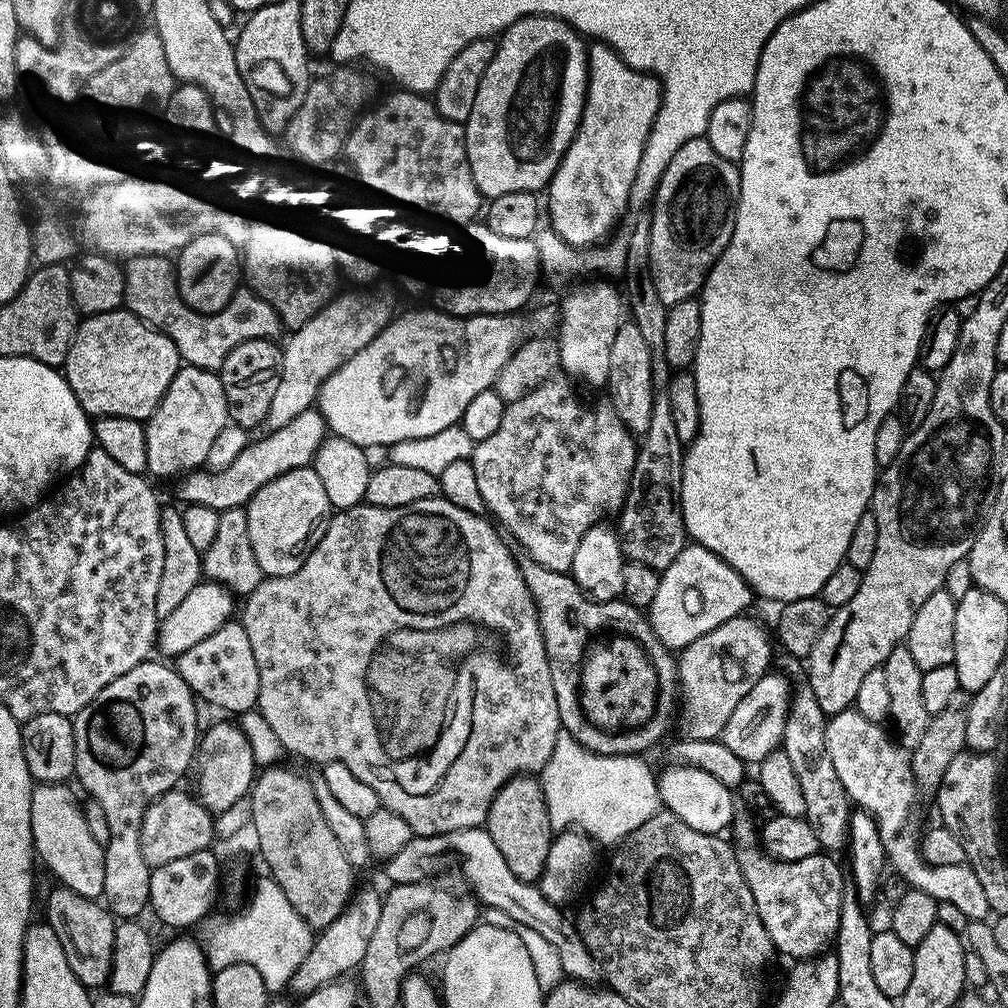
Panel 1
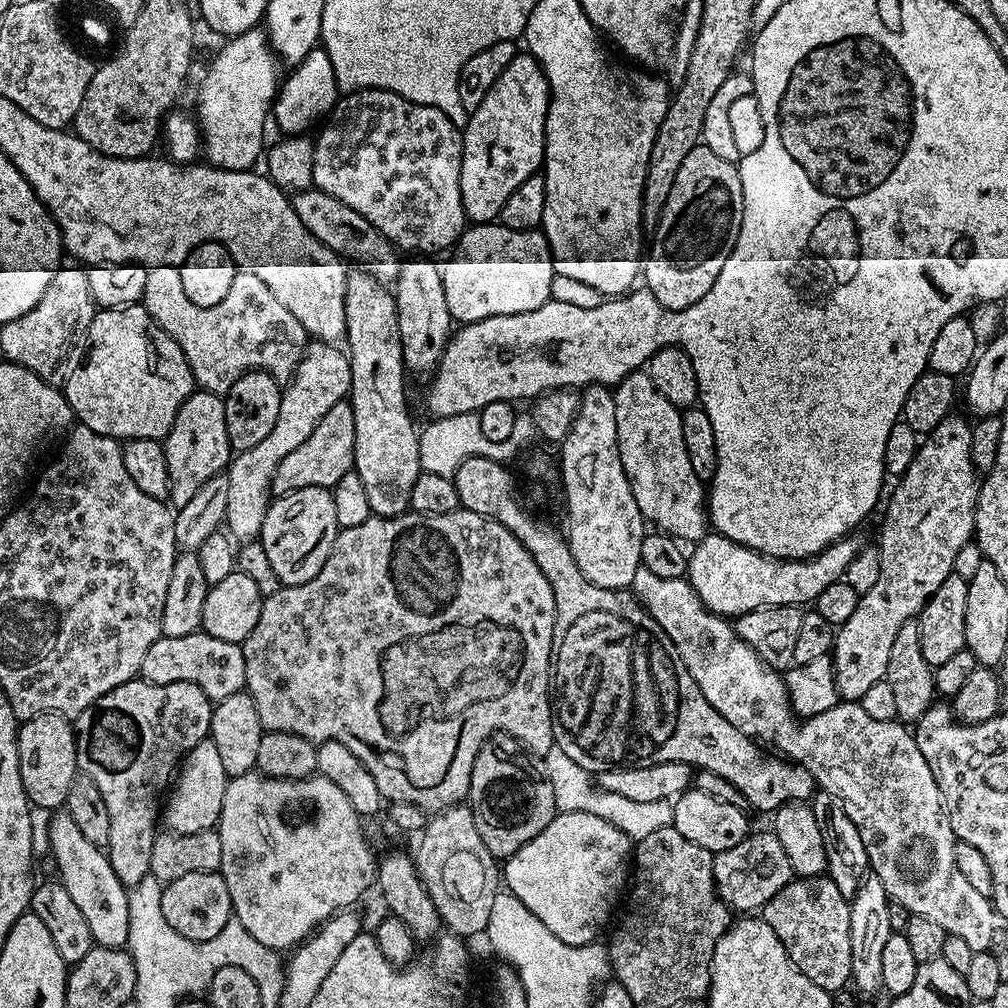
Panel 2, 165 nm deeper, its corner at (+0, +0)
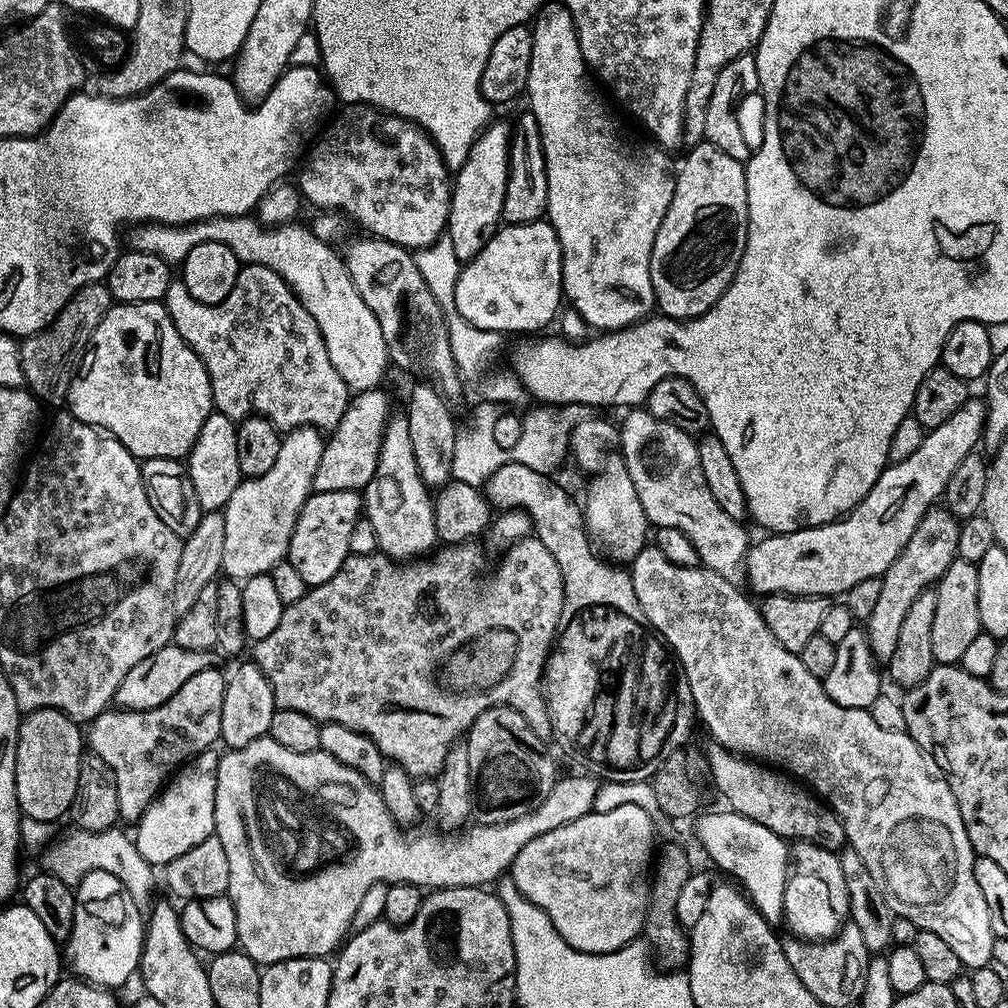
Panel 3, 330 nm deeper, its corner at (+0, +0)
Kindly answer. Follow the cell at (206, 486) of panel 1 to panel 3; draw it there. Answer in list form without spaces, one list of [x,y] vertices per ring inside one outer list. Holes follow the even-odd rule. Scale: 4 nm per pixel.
[[[383,387],[371,388],[365,392],[357,392],[351,397],[346,414],[338,422],[338,426],[331,429],[330,435],[325,439],[322,459],[318,462],[318,470],[314,470],[312,486],[318,492],[333,492],[334,490],[362,490],[374,478],[374,470],[378,466],[378,454],[384,437],[384,427],[388,425],[390,409],[388,409],[388,396]]]

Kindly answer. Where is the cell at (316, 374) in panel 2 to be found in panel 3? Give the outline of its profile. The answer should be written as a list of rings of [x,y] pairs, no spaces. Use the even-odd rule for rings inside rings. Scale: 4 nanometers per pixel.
[[[293,428],[281,439],[274,466],[258,478],[241,479],[238,490],[230,494],[230,502],[222,510],[226,543],[222,545],[220,563],[227,579],[243,582],[255,576],[269,575],[273,566],[287,557],[290,534],[294,534],[298,514],[314,491],[312,479],[322,459],[324,442],[321,429]]]

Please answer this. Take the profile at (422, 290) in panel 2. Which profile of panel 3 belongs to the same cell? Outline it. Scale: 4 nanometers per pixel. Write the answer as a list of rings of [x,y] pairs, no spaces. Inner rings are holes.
[[[416,382],[408,396],[406,415],[410,422],[410,442],[414,445],[414,460],[429,490],[438,490],[452,479],[454,442],[458,431],[456,416],[443,392],[431,382]]]

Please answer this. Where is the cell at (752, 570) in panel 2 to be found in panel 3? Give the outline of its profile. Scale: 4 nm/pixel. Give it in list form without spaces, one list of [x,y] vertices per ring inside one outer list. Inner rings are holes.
[[[969,398],[942,426],[925,435],[915,454],[903,462],[889,464],[878,482],[874,482],[870,494],[839,520],[793,532],[768,534],[765,540],[757,544],[755,541],[744,559],[747,587],[760,592],[761,597],[780,592],[784,596],[836,598],[839,592],[847,594],[850,586],[858,586],[866,578],[883,576],[894,558],[902,554],[906,542],[910,542],[910,534],[918,530],[918,522],[943,497],[950,474],[981,443],[987,409],[983,399]]]

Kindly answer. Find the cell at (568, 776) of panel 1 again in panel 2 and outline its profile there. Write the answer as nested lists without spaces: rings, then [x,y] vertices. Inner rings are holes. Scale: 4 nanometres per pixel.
[[[555,746],[542,759],[546,774],[550,778],[550,786],[554,786],[554,802],[560,812],[585,812],[598,818],[606,818],[610,826],[618,826],[618,830],[622,830],[622,834],[629,836],[633,842],[646,838],[646,834],[654,834],[654,830],[662,830],[672,824],[672,804],[669,801],[634,802],[630,798],[622,798],[622,794],[608,792],[600,787],[593,773],[578,766],[574,758],[566,755],[566,750]]]

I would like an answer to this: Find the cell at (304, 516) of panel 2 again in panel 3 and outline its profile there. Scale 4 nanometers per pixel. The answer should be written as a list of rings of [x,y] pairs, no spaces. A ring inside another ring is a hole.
[[[334,490],[333,492],[313,491],[298,514],[298,522],[294,526],[294,534],[290,534],[287,560],[294,570],[302,574],[308,585],[330,582],[334,574],[349,556],[350,533],[354,530],[354,522],[362,519],[362,496],[359,491]]]

